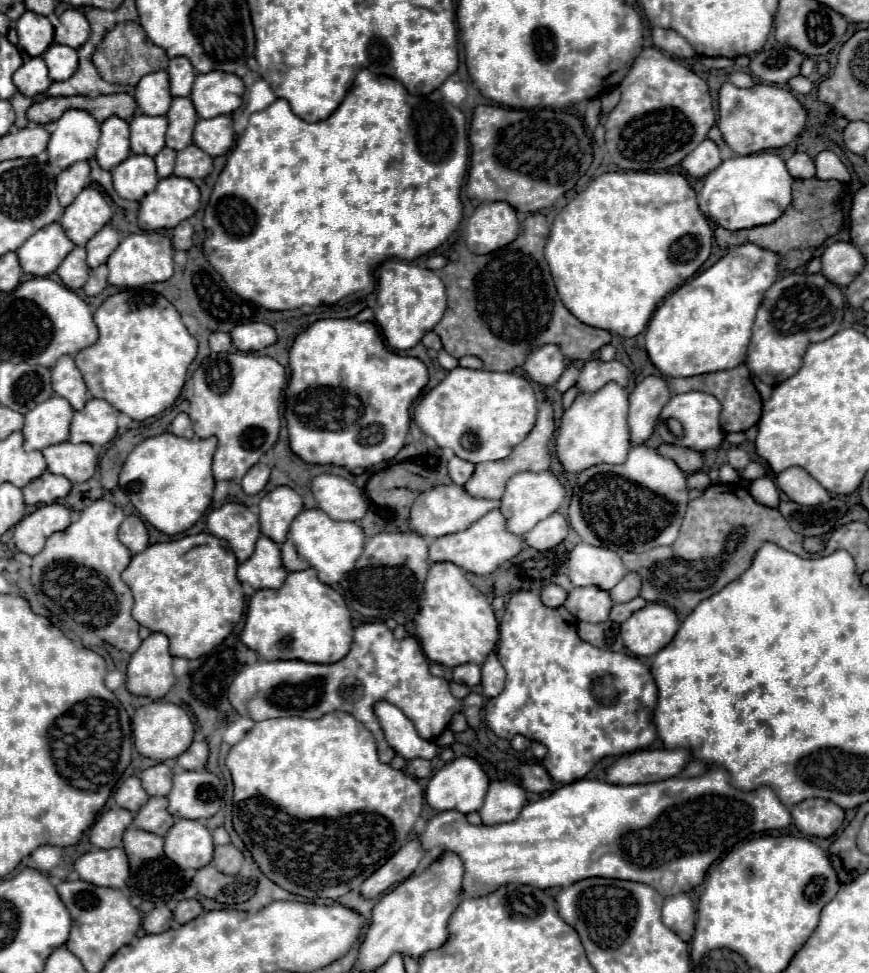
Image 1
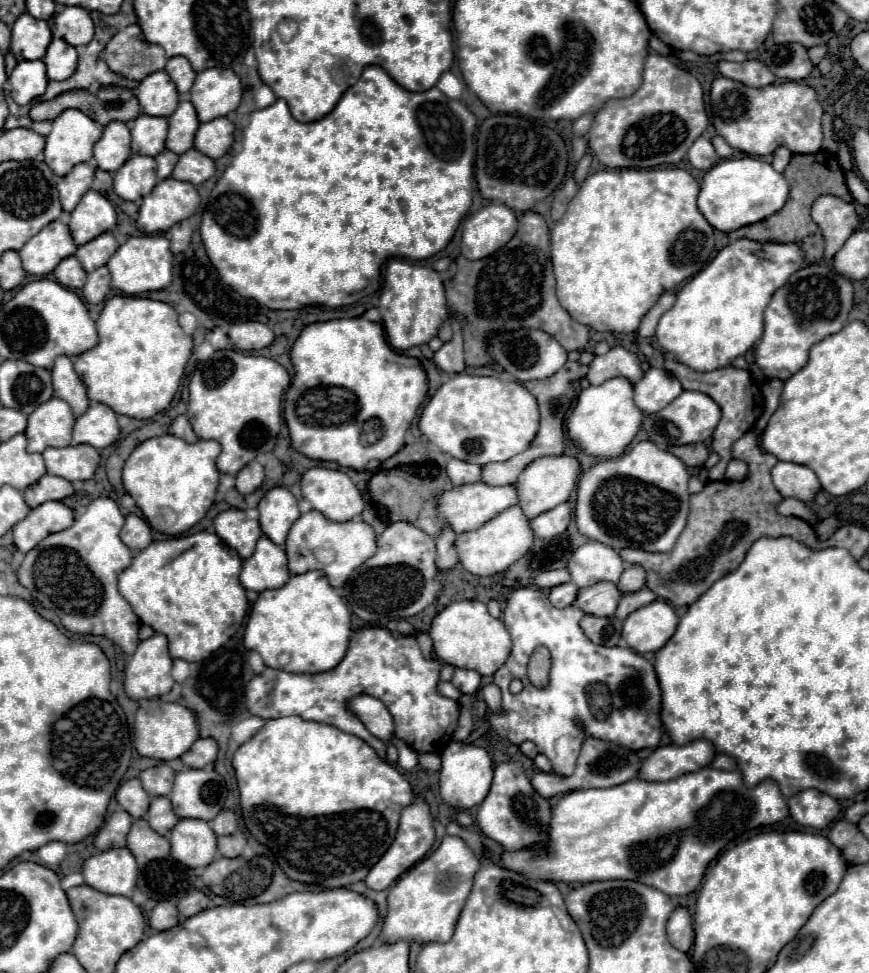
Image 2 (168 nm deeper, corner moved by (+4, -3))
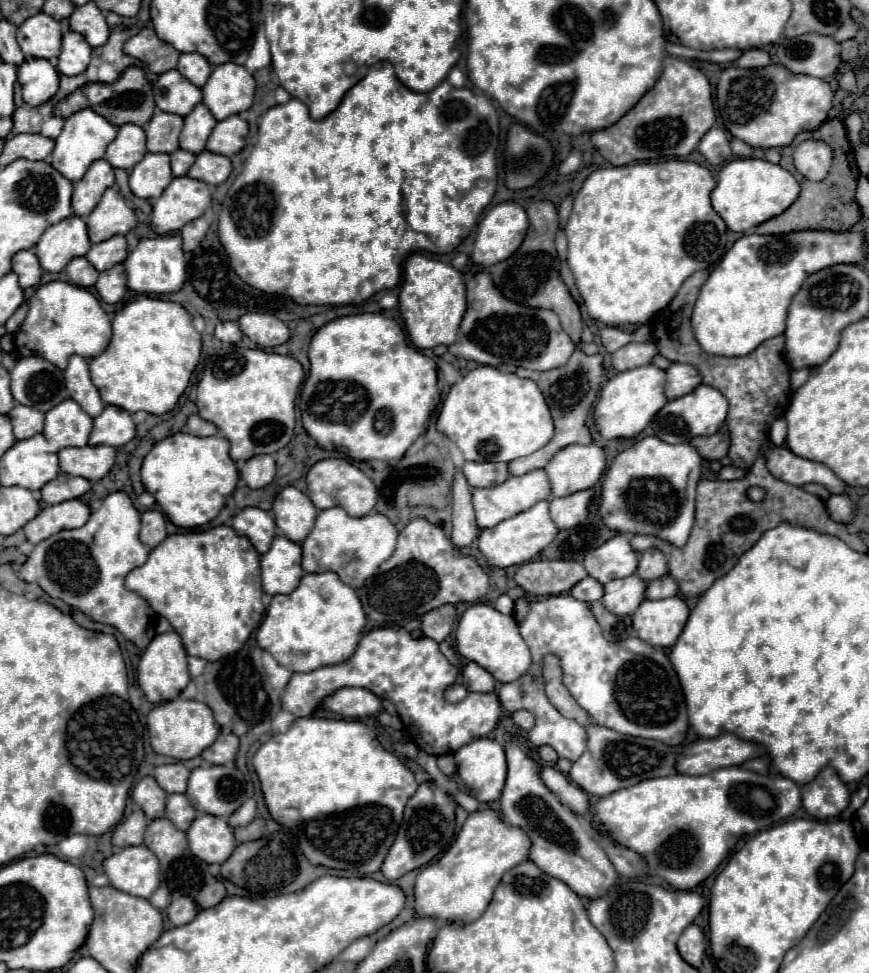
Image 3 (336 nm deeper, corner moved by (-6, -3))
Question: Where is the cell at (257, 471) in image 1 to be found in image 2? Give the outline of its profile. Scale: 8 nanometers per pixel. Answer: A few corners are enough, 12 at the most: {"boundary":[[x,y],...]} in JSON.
{"boundary":[[250,461],[236,475],[242,495],[254,493],[264,481],[264,467]]}

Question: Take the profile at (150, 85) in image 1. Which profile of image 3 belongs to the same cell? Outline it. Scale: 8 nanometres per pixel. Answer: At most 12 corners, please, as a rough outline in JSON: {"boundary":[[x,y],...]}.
{"boundary":[[176,69],[152,91],[162,111],[182,117],[202,101],[202,89]]}

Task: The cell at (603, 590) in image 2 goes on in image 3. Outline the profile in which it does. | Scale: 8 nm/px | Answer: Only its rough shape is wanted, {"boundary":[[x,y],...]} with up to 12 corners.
{"boundary":[[630,575],[606,583],[602,603],[610,613],[632,615],[646,581]]}

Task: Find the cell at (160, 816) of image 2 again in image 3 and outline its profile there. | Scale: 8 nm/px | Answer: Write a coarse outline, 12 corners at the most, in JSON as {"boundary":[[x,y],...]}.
{"boundary":[[182,793],[168,795],[166,817],[186,831],[196,809]]}

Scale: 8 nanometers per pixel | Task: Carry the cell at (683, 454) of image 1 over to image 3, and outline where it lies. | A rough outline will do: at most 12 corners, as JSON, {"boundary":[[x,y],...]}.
{"boundary":[[724,431],[694,437],[690,445],[712,461],[728,455],[730,437]]}

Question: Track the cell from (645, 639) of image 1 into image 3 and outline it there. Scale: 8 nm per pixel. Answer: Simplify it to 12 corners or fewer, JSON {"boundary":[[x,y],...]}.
{"boundary":[[682,597],[644,599],[632,615],[638,637],[672,647],[688,619]]}

